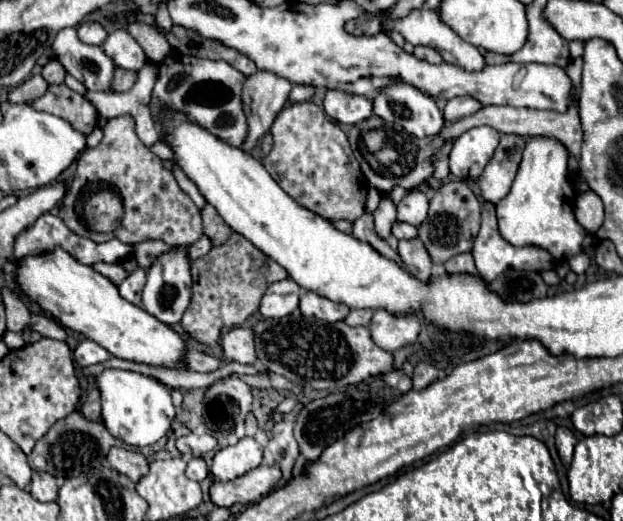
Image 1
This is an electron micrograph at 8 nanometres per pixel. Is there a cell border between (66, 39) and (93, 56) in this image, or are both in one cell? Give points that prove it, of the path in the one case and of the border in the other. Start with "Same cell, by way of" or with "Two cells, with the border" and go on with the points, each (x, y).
Same cell, by way of (80, 49)

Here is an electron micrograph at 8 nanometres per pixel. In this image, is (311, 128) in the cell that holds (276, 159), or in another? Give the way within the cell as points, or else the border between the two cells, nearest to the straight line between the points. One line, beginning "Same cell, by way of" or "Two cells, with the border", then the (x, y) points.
Same cell, by way of (287, 148)

